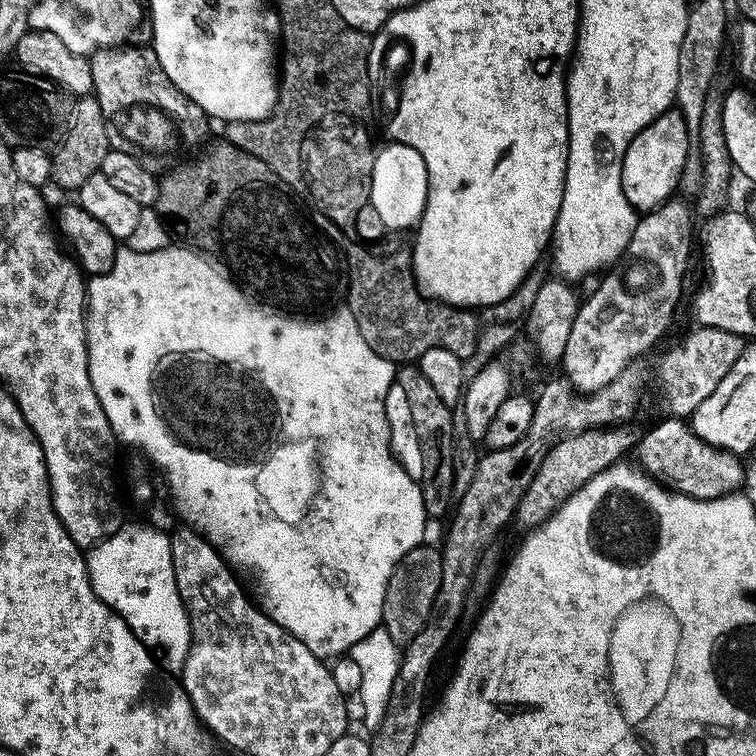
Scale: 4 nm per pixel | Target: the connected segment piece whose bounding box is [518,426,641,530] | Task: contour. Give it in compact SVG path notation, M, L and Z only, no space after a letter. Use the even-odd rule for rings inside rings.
M588 426L585 427L585 432L576 432L573 436L568 436L557 444L556 449L541 462L540 469L536 472L536 481L530 484L523 497L522 507L518 512L518 520L520 516L520 524L524 530L539 527L577 488L585 487L593 476L598 476L601 472L611 469L613 467L611 464L615 460L622 459L631 448L633 451L639 445L641 433L635 432L632 428L624 427L628 426Z

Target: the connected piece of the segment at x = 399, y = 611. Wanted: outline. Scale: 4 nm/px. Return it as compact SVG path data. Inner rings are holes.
M421 546L415 548L413 552L407 552L403 563L390 574L390 582L386 586L382 626L387 629L396 644L401 646L409 644L414 634L418 634L428 621L428 615L432 613L432 608L436 604L440 585L437 573L441 566L442 558L439 551L435 547L432 549Z

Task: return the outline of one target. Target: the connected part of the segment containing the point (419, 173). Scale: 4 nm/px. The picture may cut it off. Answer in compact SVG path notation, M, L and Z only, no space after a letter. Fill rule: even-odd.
M390 142L376 152L372 167L369 205L379 220L392 230L415 227L424 212L428 196L428 171L422 156L408 144Z

